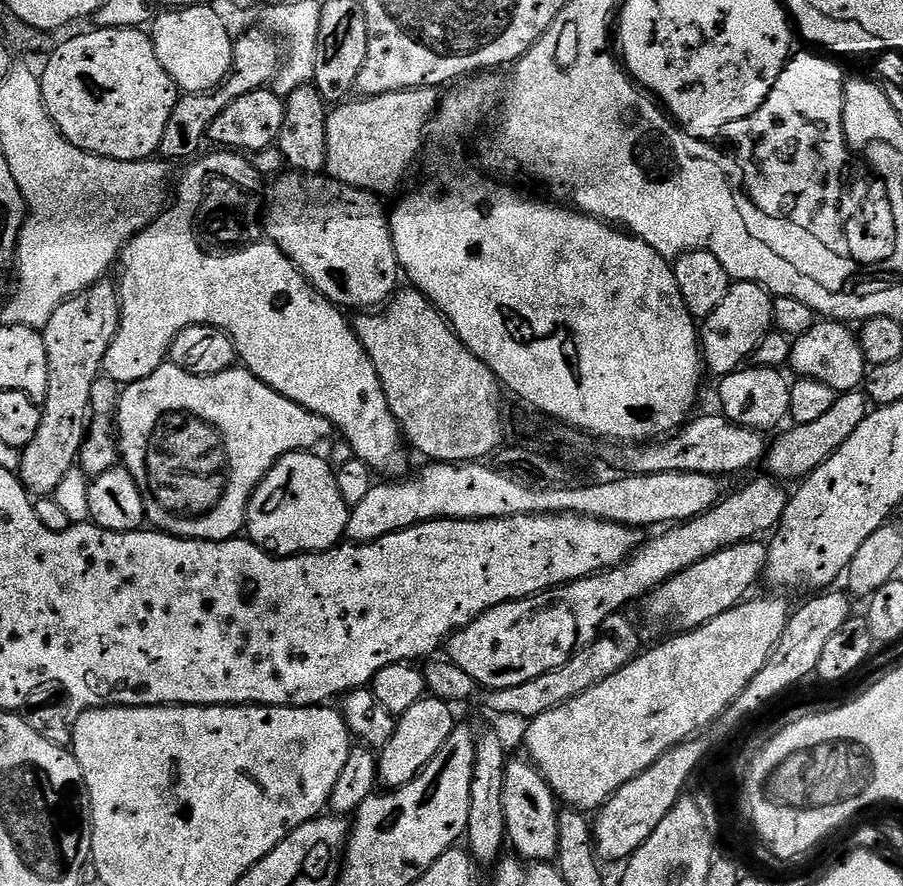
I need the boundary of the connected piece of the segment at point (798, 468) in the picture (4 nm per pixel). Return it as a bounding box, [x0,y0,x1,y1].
[766,391,870,482]

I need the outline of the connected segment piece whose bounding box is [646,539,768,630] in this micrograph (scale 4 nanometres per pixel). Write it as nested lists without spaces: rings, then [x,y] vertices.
[[[759,539],[745,540],[742,544],[735,544],[729,548],[723,548],[720,552],[710,554],[710,558],[702,558],[702,562],[676,573],[665,584],[659,584],[653,592],[649,592],[646,597],[648,616],[652,620],[661,620],[664,624],[684,624],[680,626],[688,630],[700,628],[706,622],[718,618],[718,614],[726,614],[741,603],[751,593],[748,591],[755,586],[756,579],[759,581],[763,577],[767,561],[768,544]]]

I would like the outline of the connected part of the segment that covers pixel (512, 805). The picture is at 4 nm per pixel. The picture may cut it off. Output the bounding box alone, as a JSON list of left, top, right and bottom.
[502,759,560,862]

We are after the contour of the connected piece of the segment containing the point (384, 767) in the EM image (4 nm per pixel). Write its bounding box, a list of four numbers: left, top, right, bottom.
[378,694,456,789]

